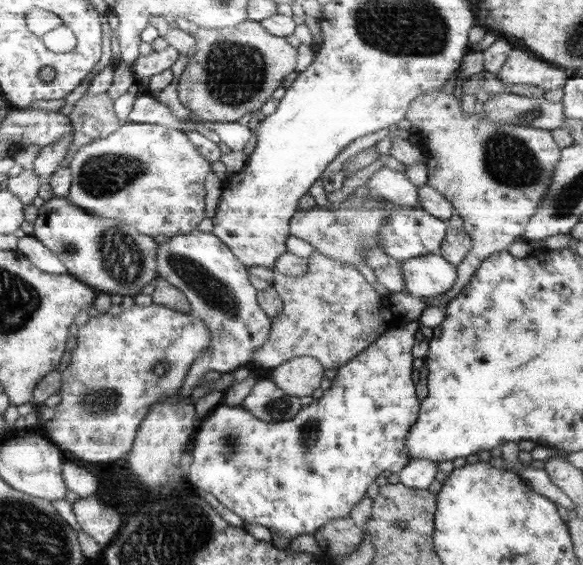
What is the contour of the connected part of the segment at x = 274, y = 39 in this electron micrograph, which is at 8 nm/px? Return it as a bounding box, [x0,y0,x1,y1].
[177,18,298,124]

